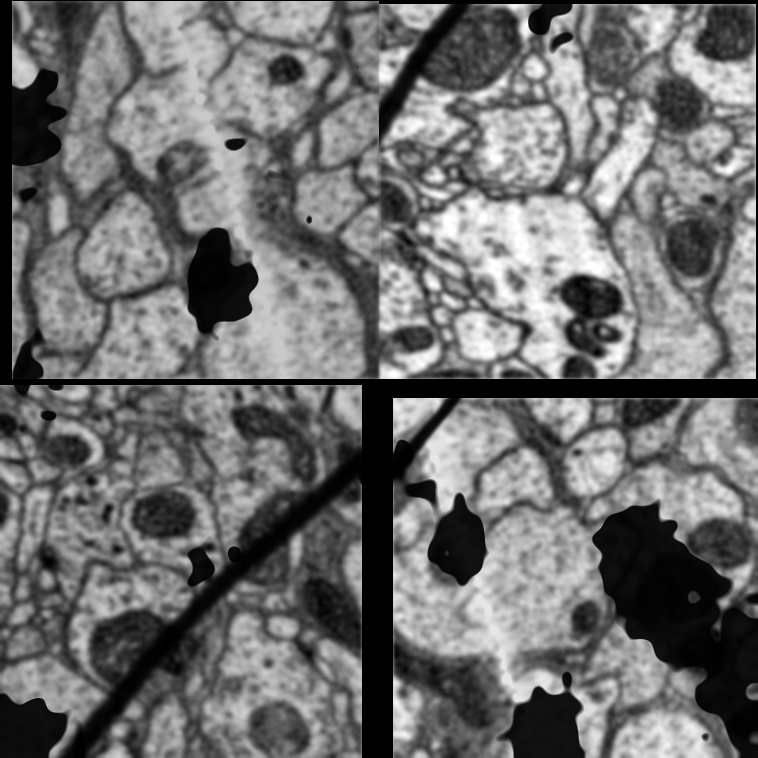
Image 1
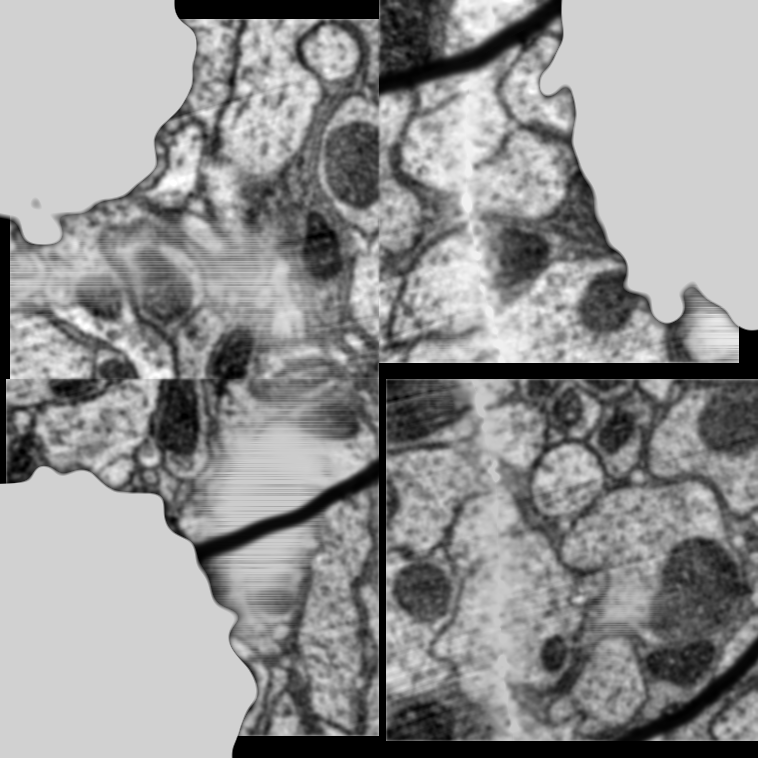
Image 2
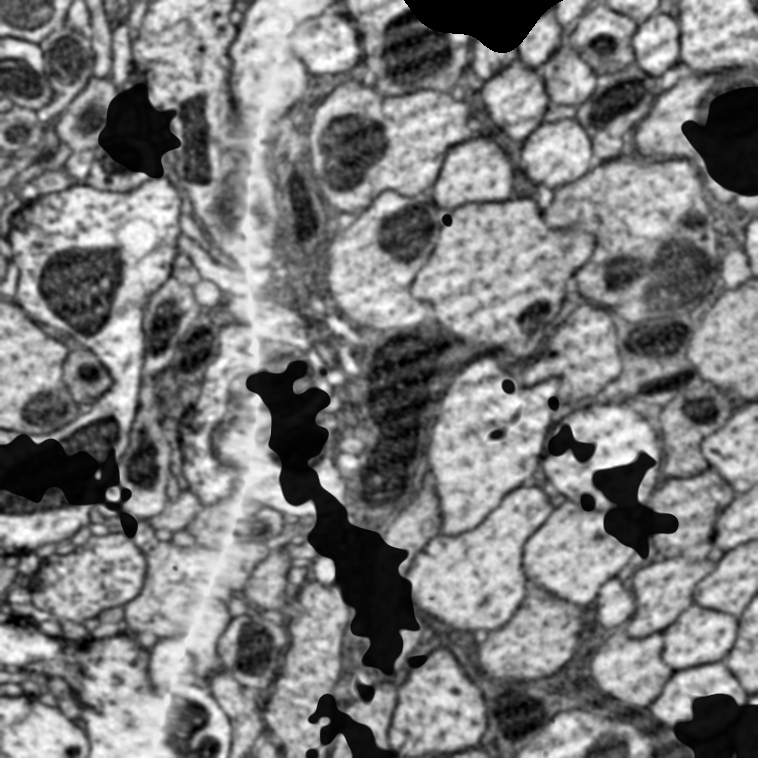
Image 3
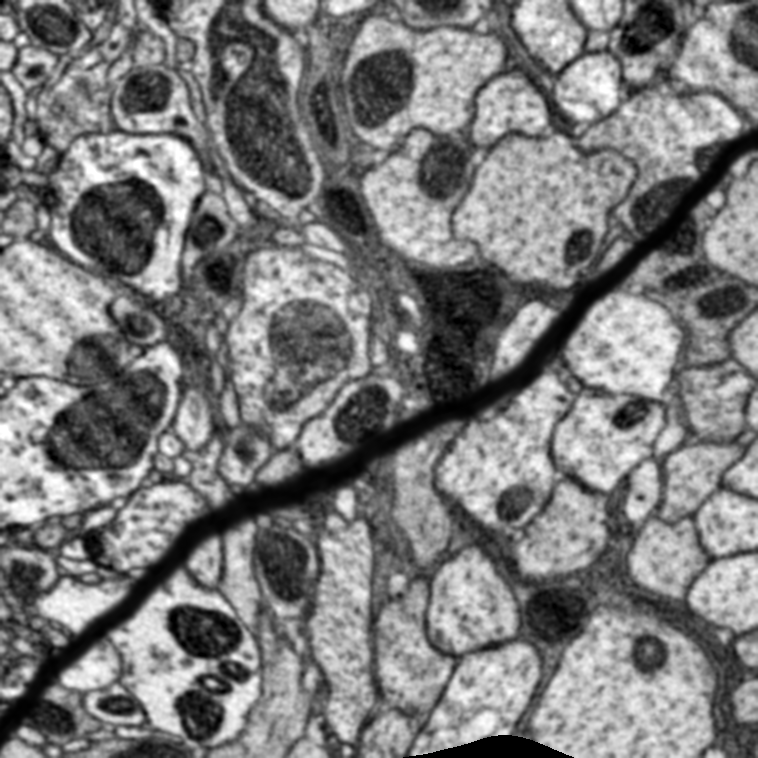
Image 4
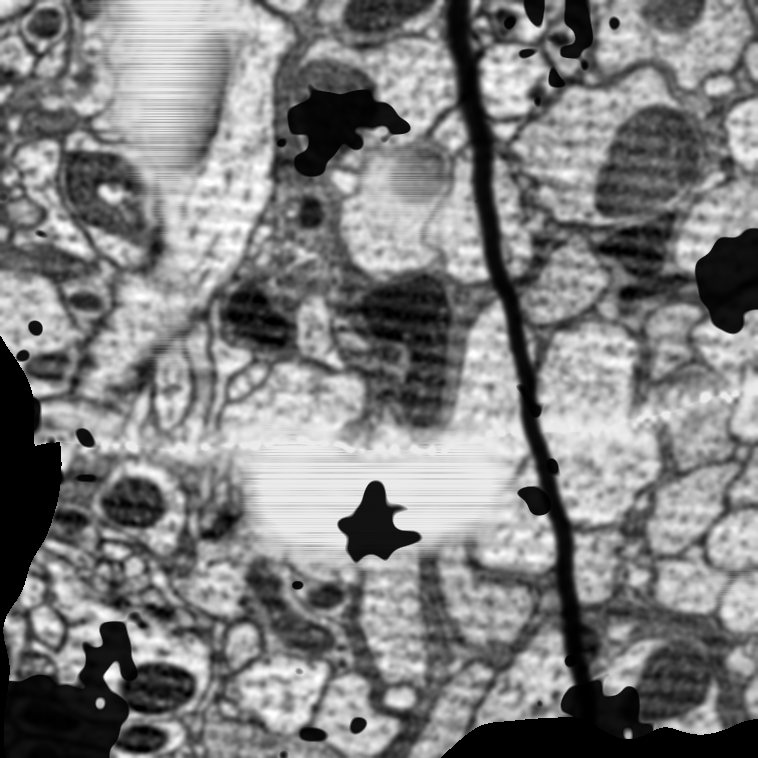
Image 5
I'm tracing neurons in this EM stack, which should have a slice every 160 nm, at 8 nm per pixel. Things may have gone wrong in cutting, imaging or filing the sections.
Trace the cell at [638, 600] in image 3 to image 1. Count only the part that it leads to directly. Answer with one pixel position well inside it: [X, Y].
[343, 133]

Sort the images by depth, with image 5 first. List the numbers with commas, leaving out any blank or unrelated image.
5, 2, 3, 4, 1

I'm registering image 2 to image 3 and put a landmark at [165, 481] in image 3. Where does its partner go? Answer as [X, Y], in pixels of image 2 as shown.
[208, 437]

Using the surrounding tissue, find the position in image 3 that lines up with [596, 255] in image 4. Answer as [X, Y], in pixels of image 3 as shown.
[562, 305]

